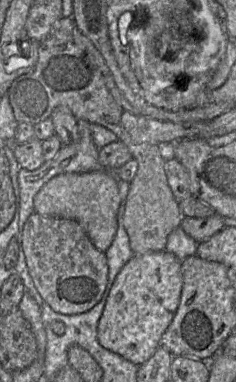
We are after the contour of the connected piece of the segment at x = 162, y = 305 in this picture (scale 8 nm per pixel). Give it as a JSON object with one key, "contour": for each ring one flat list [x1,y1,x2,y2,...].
{"contour":[[164,251,134,254,112,284,97,324,100,345,136,365,156,351,178,308,183,278,181,260]]}

